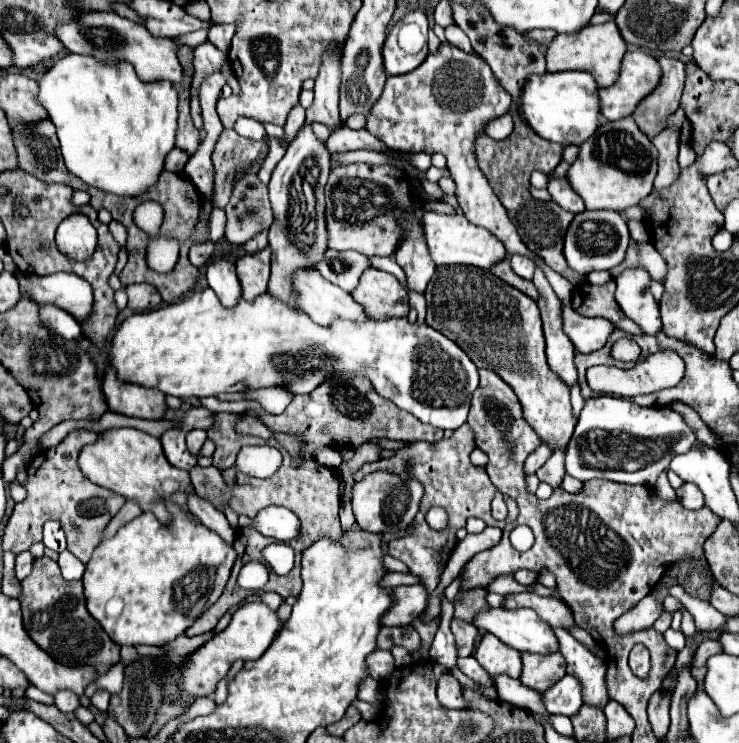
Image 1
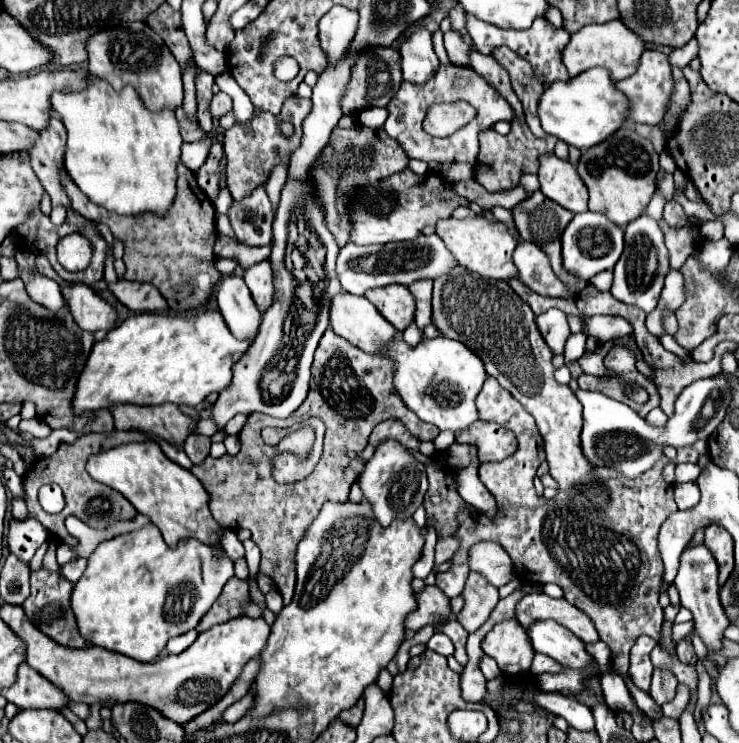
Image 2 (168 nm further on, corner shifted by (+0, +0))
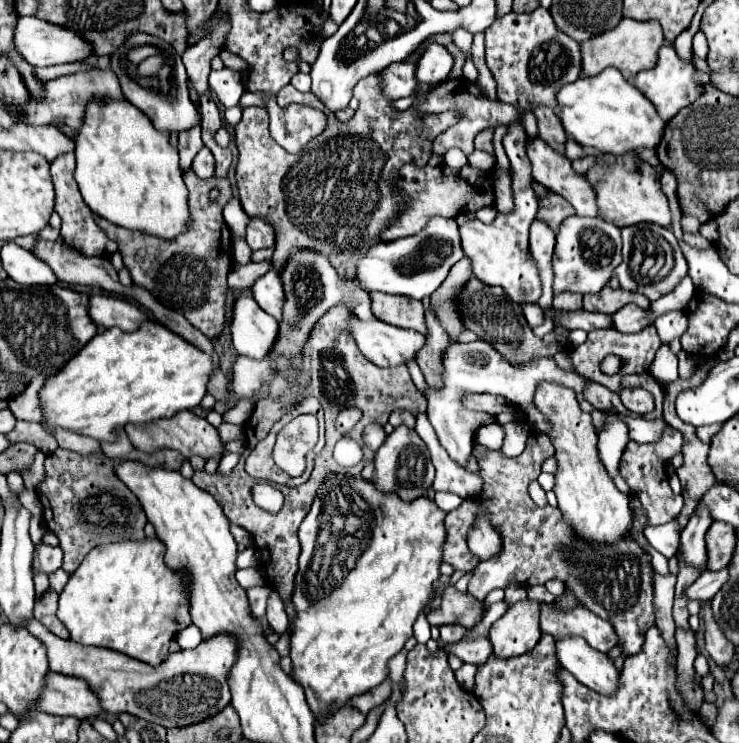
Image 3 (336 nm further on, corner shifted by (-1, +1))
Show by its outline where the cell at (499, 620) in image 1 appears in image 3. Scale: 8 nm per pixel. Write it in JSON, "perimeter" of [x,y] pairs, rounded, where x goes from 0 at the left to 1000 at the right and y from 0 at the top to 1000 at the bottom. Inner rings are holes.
{"perimeter":[[[782,855],[752,857],[752,884],[758,895],[779,908],[798,927],[825,935],[836,925],[836,903],[831,892],[812,876],[804,876],[793,860]]]}

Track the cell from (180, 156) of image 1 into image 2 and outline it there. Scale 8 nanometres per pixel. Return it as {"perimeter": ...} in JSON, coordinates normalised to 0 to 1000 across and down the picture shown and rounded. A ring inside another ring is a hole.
{"perimeter":[[[280,180],[275,183],[272,188],[267,191],[258,191],[258,194],[248,194],[248,205],[245,205],[245,218],[250,223],[256,223],[261,231],[267,231],[280,210],[283,210],[283,199],[286,199],[286,191],[288,191],[288,180]]]}

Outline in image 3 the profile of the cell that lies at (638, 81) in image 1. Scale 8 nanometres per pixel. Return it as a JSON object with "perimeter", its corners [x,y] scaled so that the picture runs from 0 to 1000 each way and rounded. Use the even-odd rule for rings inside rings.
{"perimeter":[[[896,61],[893,69],[890,69],[888,90],[882,90],[877,96],[866,96],[858,104],[855,112],[858,112],[858,117],[863,117],[882,136],[882,141],[888,144],[893,160],[907,163],[923,144],[931,144],[934,139],[939,139],[950,128],[950,117],[939,112],[936,101],[939,101],[939,87],[920,82],[909,61]]]}

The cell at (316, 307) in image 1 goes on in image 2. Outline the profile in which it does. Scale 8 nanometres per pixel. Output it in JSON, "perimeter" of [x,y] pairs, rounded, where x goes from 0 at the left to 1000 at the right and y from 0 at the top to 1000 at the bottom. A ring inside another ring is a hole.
{"perimeter":[[[478,396],[451,401],[448,441],[497,476],[513,476],[516,468],[537,452],[537,441],[532,441],[497,401]]]}

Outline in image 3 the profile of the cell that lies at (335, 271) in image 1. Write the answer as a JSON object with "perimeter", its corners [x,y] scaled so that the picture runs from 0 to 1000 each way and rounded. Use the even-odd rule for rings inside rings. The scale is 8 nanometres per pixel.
{"perimeter":[[[587,292],[576,303],[576,308],[560,319],[544,319],[536,324],[514,324],[501,330],[501,335],[482,354],[482,384],[498,394],[517,392],[574,402],[598,384],[598,378],[606,373],[609,359],[625,346],[628,341],[622,332],[617,297]]]}

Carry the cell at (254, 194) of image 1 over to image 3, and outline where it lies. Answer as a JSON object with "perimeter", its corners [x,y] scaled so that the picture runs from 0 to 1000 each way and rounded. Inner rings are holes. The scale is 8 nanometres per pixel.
{"perimeter":[[[338,292],[338,300],[333,306],[333,324],[341,338],[371,332],[371,308],[365,300],[355,292]]]}

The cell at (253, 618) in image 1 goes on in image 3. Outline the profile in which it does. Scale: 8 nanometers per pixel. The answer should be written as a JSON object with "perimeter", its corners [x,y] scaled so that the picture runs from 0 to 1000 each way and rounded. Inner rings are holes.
{"perimeter":[[[41,833],[32,838],[41,855],[51,857],[65,879],[65,898],[73,906],[111,911],[133,935],[138,954],[149,962],[176,960],[214,973],[219,978],[252,978],[271,973],[311,946],[309,908],[319,892],[322,882],[322,857],[311,852],[295,852],[273,863],[265,873],[249,873],[230,879],[217,895],[200,895],[184,890],[168,879],[138,871],[114,871],[100,863],[78,860],[57,838]]]}

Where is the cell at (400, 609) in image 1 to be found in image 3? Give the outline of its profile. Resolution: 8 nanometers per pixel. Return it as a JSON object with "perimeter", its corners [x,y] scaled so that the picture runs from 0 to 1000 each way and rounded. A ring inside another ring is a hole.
{"perimeter":[[[606,787],[595,801],[595,817],[579,822],[582,841],[604,841],[620,838],[631,847],[639,847],[655,830],[655,812],[641,806],[633,798],[620,798],[612,787]]]}

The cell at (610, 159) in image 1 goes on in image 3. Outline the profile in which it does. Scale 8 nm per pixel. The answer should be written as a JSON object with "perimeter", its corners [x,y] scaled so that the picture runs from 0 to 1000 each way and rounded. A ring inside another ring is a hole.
{"perimeter":[[[850,203],[844,209],[812,206],[790,238],[804,252],[806,276],[817,297],[831,300],[839,308],[869,297],[890,300],[896,306],[907,303],[907,279],[904,265],[893,254],[893,236],[880,219],[866,214],[863,203]]]}

